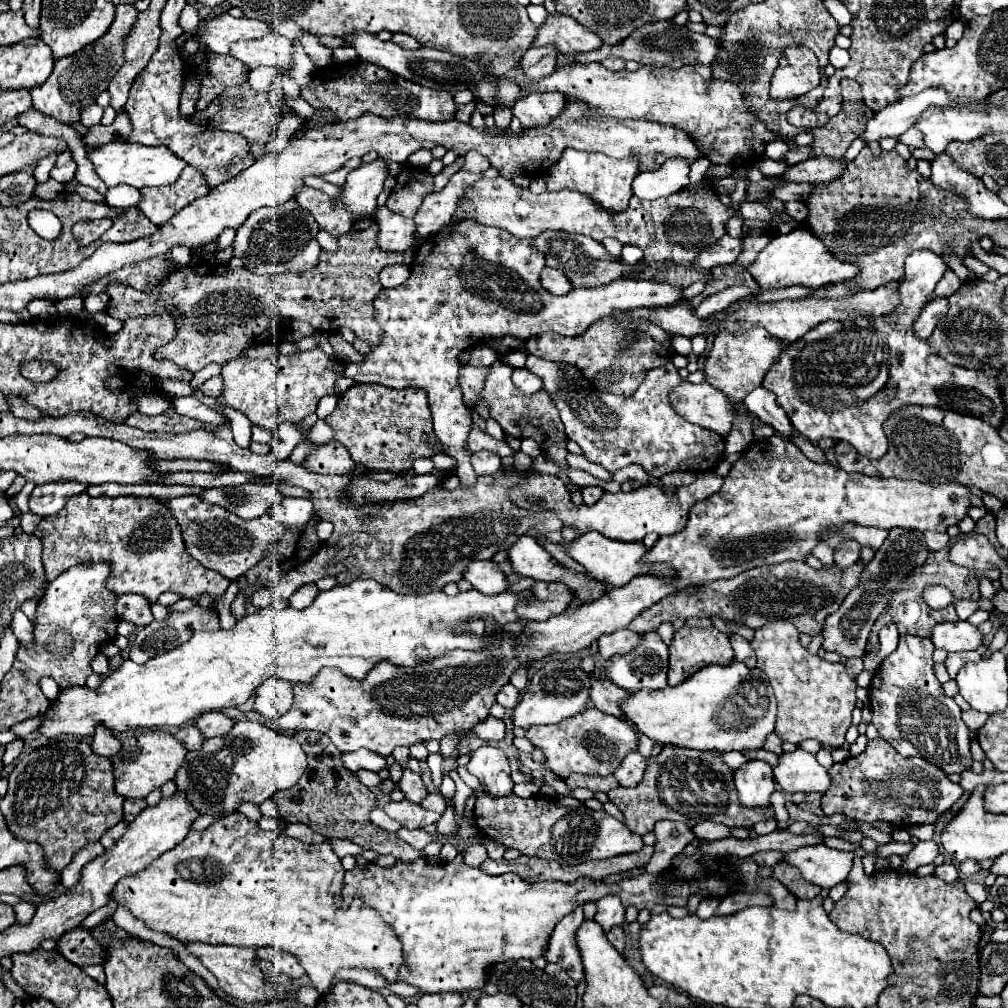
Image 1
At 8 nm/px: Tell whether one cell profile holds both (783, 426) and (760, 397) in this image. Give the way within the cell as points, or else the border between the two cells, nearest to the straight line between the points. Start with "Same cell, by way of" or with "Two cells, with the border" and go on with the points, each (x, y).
Same cell, by way of (772, 419), (760, 411)

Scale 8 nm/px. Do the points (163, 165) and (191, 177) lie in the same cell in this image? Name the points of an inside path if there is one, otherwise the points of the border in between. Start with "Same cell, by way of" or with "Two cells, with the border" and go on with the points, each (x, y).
Two cells, with the border (139, 189), (173, 185), (173, 182), (177, 181), (177, 178), (180, 177), (181, 172), (188, 165)

